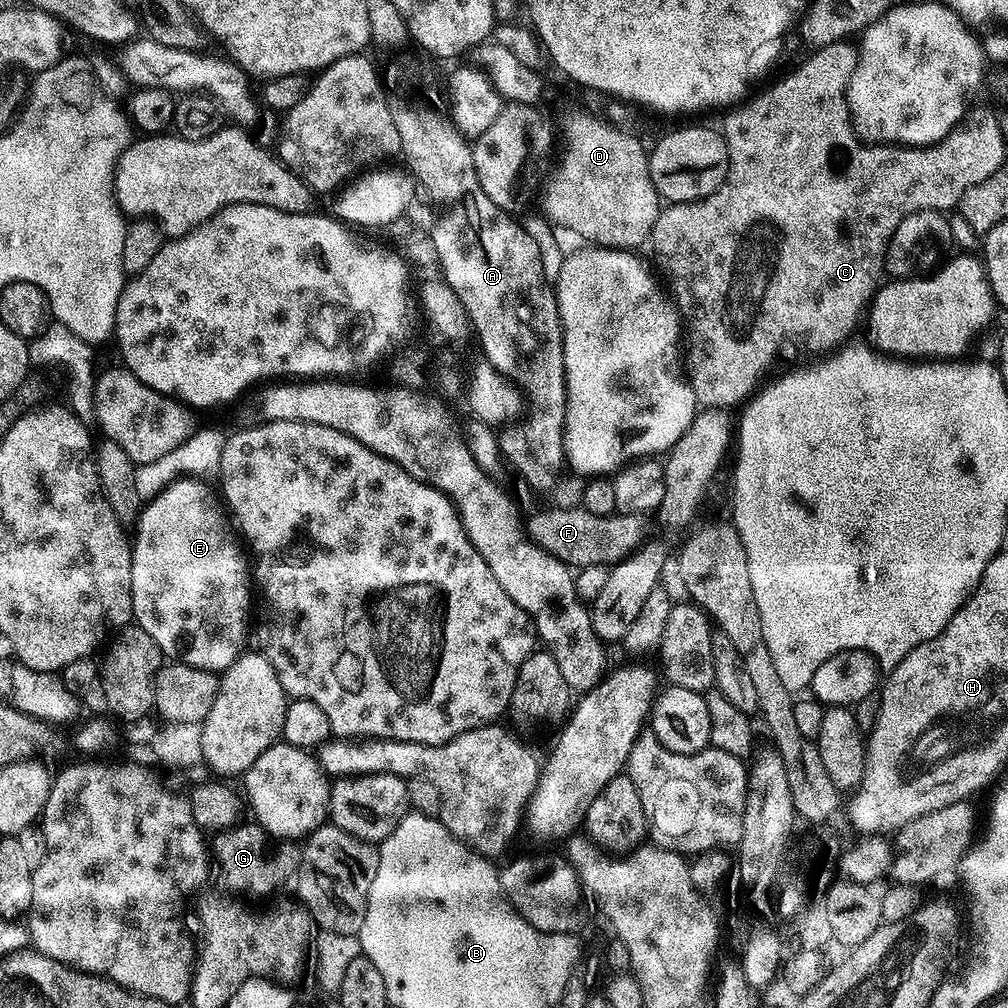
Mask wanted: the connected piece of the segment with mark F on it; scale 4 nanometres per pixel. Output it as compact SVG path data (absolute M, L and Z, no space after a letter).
M582 506L575 507L552 508L534 515L529 522L527 519L524 530L530 542L569 567L581 568L586 565L611 566L620 563L643 541L640 516L617 512L609 516L594 515Z

